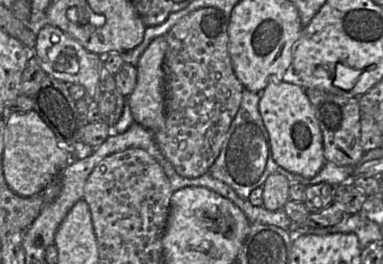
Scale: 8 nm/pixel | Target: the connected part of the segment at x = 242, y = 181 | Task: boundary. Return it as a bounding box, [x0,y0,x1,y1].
[209,88,354,200]

